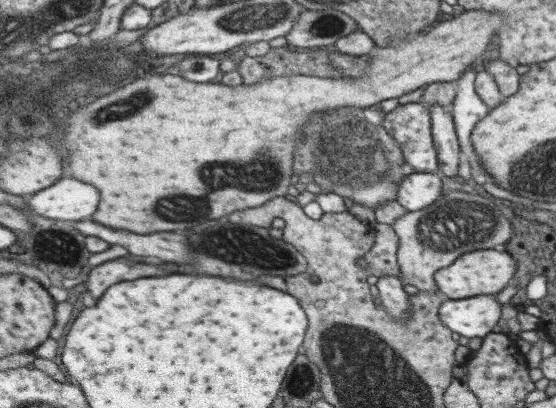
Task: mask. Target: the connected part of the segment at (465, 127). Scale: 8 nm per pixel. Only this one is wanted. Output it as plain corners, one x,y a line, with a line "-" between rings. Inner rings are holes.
470,65
453,82
456,90
454,99
450,103
450,108
451,116
454,118
454,129
456,130
457,140
460,142
460,155
463,159
467,159
471,167
472,179
478,185
482,185
486,182
492,182
493,179
483,171
483,167
479,164
470,141
470,134
474,124
489,112
489,107
486,107
480,101
479,95
473,88
473,81
478,66

